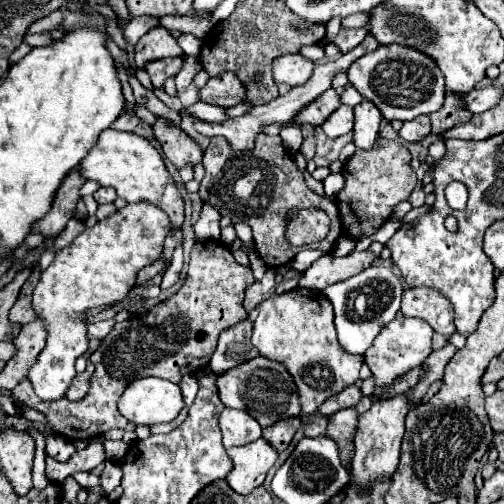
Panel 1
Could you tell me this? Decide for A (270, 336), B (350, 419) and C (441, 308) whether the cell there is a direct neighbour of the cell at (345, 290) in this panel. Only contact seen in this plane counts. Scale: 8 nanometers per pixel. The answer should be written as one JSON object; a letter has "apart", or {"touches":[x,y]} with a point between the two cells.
{"A":{"touches":[335,327]},"B":"apart","C":{"touches":[400,298]}}

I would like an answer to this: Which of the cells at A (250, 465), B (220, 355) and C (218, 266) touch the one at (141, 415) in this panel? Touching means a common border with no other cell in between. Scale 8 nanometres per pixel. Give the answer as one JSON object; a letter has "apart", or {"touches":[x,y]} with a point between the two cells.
{"A":"apart","B":"apart","C":{"touches":[136,379]}}

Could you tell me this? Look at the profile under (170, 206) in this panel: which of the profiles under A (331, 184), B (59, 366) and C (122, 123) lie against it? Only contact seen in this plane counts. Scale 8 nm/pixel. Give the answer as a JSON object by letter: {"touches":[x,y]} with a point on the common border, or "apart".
{"A":"apart","B":{"touches":[157,207]},"C":{"touches":[122,130]}}

